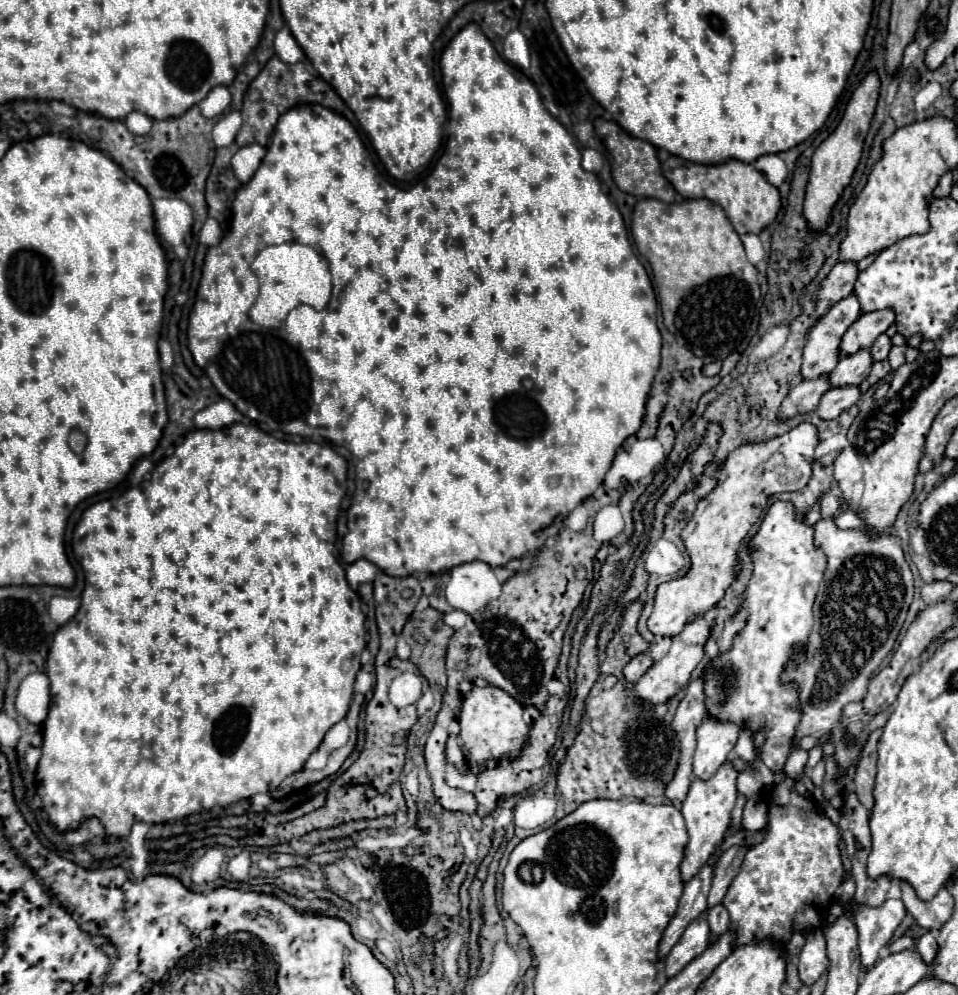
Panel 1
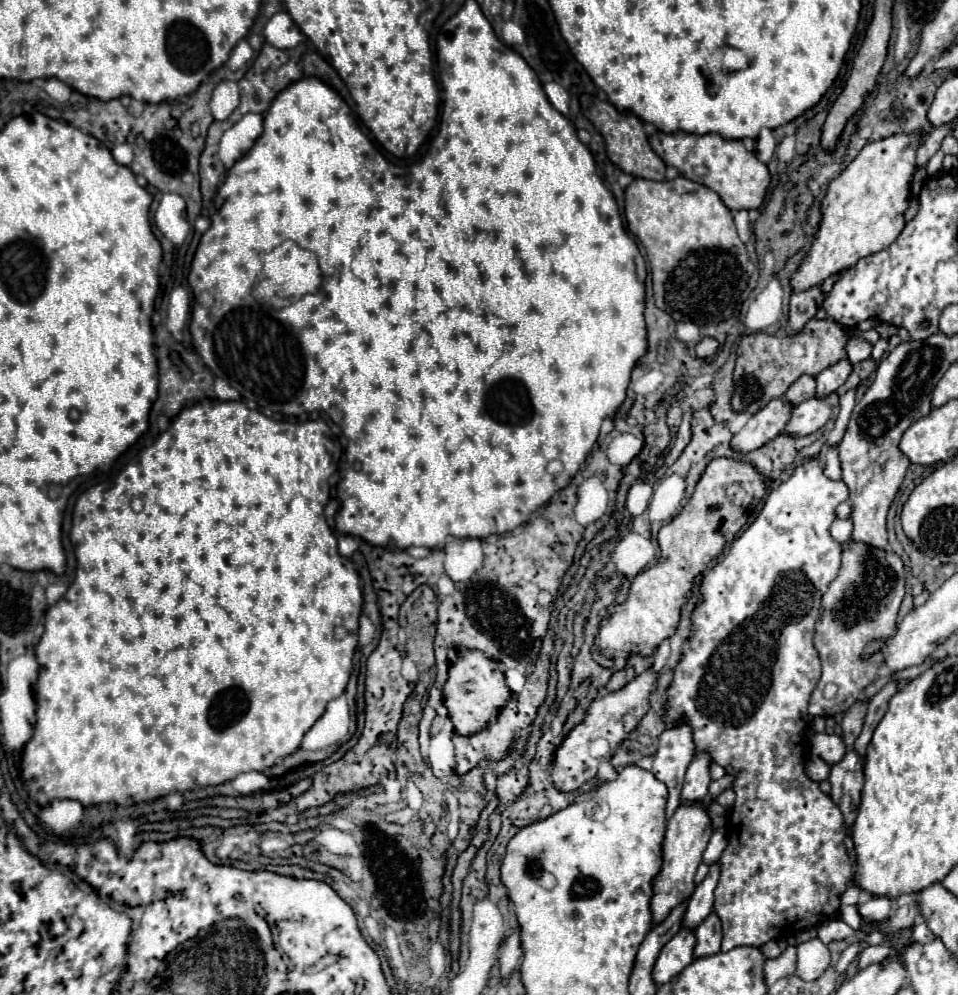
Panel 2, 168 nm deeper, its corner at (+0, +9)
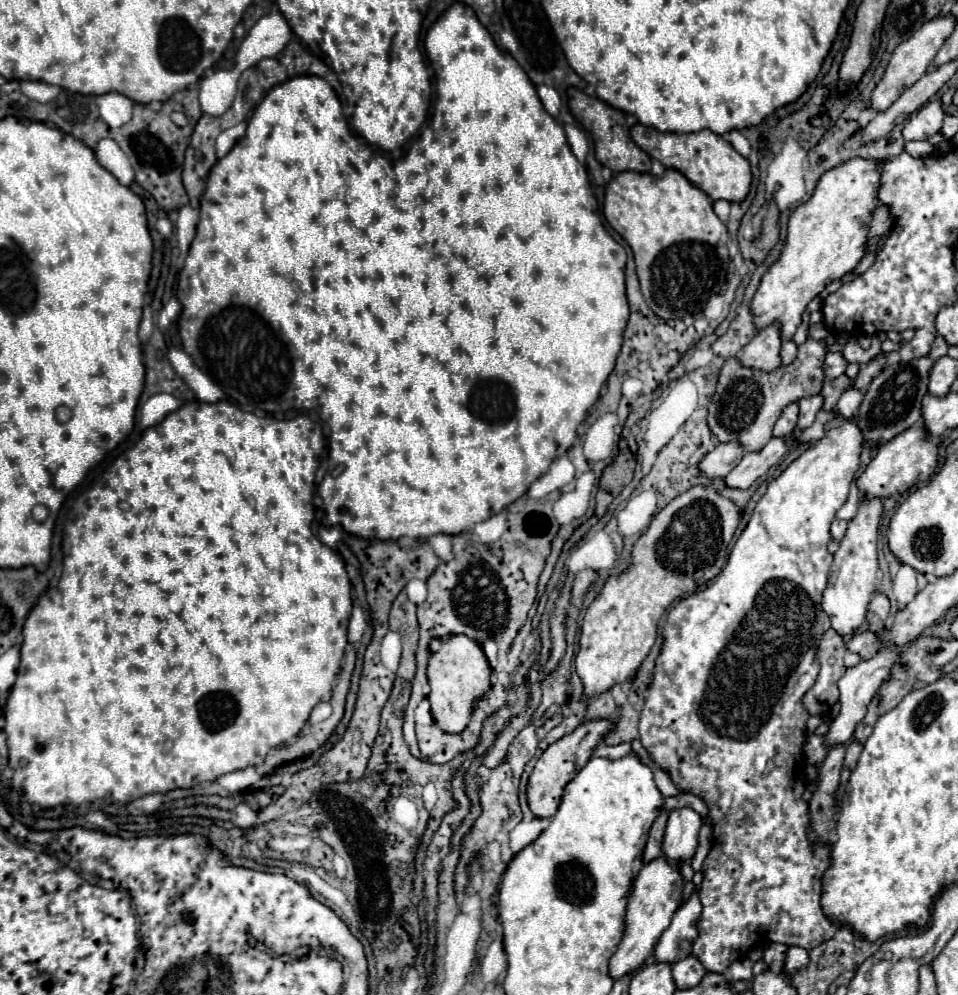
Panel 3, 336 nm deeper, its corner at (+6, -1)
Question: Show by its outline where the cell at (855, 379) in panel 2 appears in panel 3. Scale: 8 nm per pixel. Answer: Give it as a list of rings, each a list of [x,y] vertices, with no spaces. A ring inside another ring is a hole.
[[[840,375],[836,379],[830,379],[830,381],[824,381],[824,387],[822,387],[822,397],[824,397],[824,407],[822,409],[834,409],[840,395],[850,387],[850,379],[846,375]]]

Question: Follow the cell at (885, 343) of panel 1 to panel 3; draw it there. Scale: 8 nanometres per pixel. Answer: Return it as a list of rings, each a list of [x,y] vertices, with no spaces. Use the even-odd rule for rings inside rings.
[[[828,351],[826,361],[824,361],[824,373],[826,373],[828,379],[836,379],[836,377],[844,375],[846,373],[846,367],[848,367],[848,361],[844,359],[842,353]]]

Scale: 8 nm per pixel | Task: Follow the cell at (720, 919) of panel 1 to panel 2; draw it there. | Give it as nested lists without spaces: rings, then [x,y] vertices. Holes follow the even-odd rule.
[[[710,913],[702,925],[694,929],[696,945],[694,945],[694,957],[708,957],[720,951],[722,941],[722,925],[718,925],[718,917]]]

